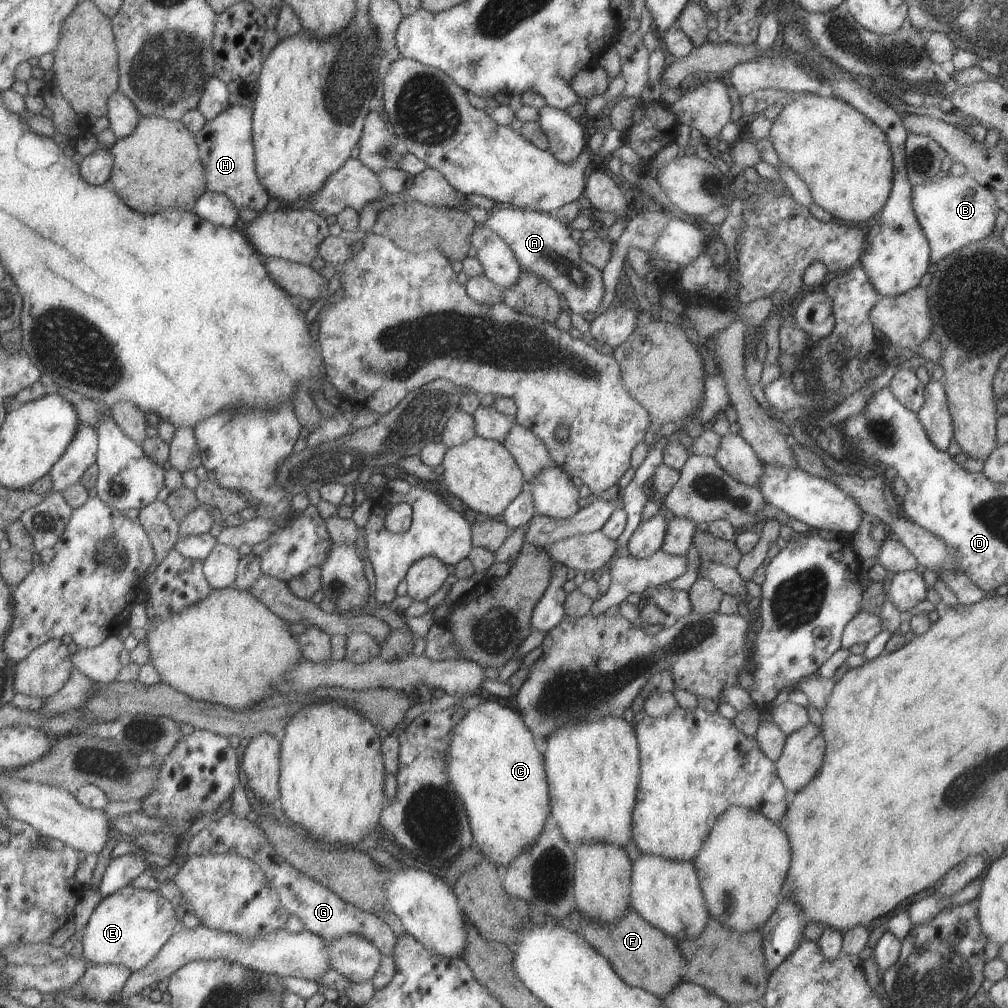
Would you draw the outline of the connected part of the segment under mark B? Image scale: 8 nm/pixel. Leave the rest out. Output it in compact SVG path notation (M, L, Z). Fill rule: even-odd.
M940 173L936 178L911 187L914 215L926 236L930 248L930 262L939 262L947 254L995 234L997 204L990 188L975 182L967 174L954 177Z

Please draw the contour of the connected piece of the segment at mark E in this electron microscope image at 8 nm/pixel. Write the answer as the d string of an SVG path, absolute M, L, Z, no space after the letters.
M128 884L103 897L87 919L82 938L82 956L93 965L120 964L130 972L143 968L178 928L172 901L158 892Z

